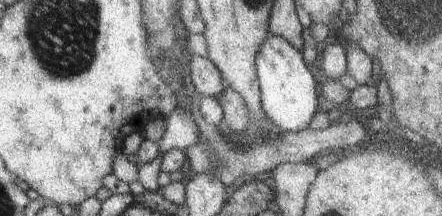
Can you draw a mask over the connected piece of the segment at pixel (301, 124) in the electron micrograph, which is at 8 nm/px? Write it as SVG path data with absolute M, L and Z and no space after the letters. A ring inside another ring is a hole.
M268 34L264 45L260 47L260 53L256 55L256 67L261 93L260 101L268 119L283 131L299 132L308 129L310 121L318 110L318 97L316 95L319 78L315 76L315 73L310 73L300 51L292 47L292 44L284 37L274 37L274 35Z

